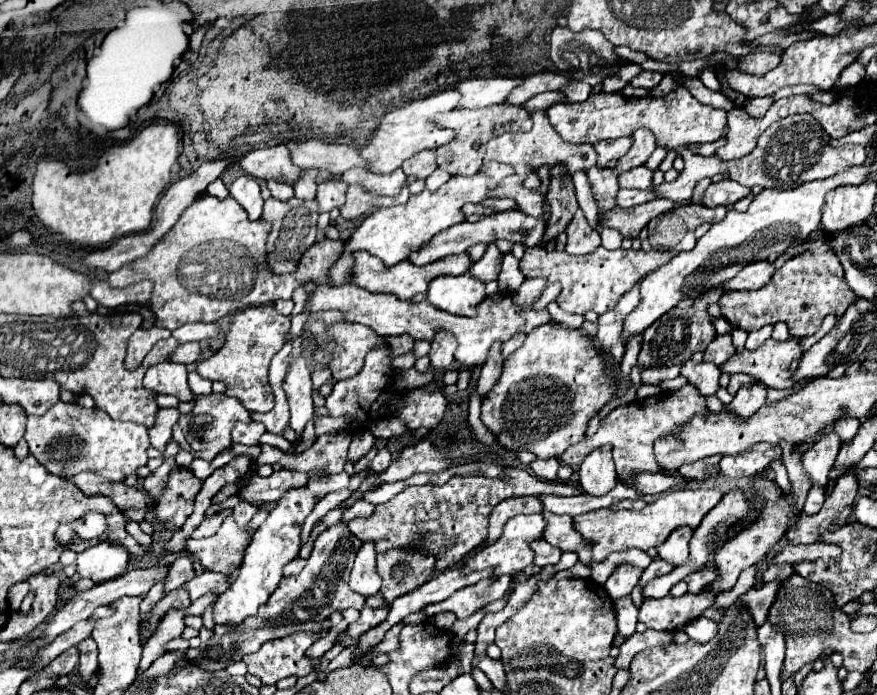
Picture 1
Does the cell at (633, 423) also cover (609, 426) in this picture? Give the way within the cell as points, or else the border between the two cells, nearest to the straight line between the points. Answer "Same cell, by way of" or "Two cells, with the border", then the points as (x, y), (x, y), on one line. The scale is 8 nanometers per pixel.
Same cell, by way of (621, 423)

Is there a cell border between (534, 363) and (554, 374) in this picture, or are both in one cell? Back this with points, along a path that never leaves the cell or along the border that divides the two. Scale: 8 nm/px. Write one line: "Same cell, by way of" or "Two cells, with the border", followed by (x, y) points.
Same cell, by way of (545, 370)

